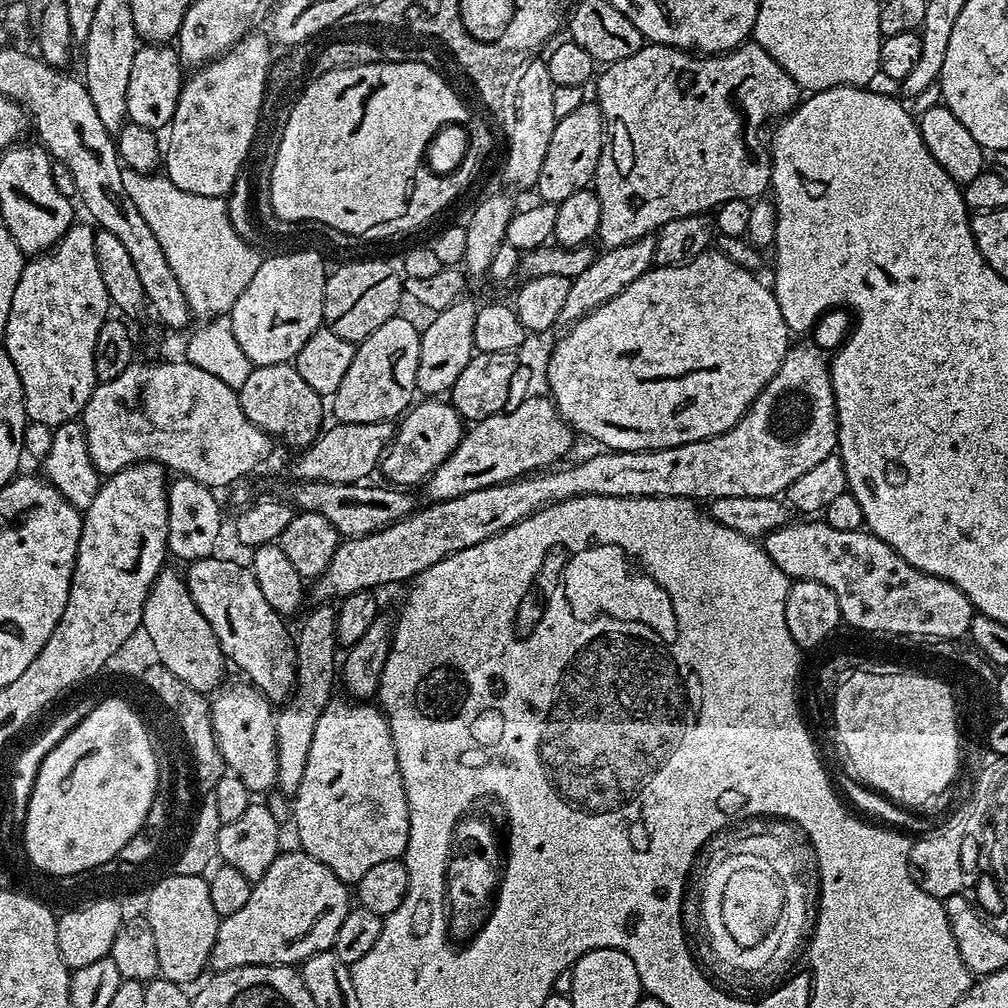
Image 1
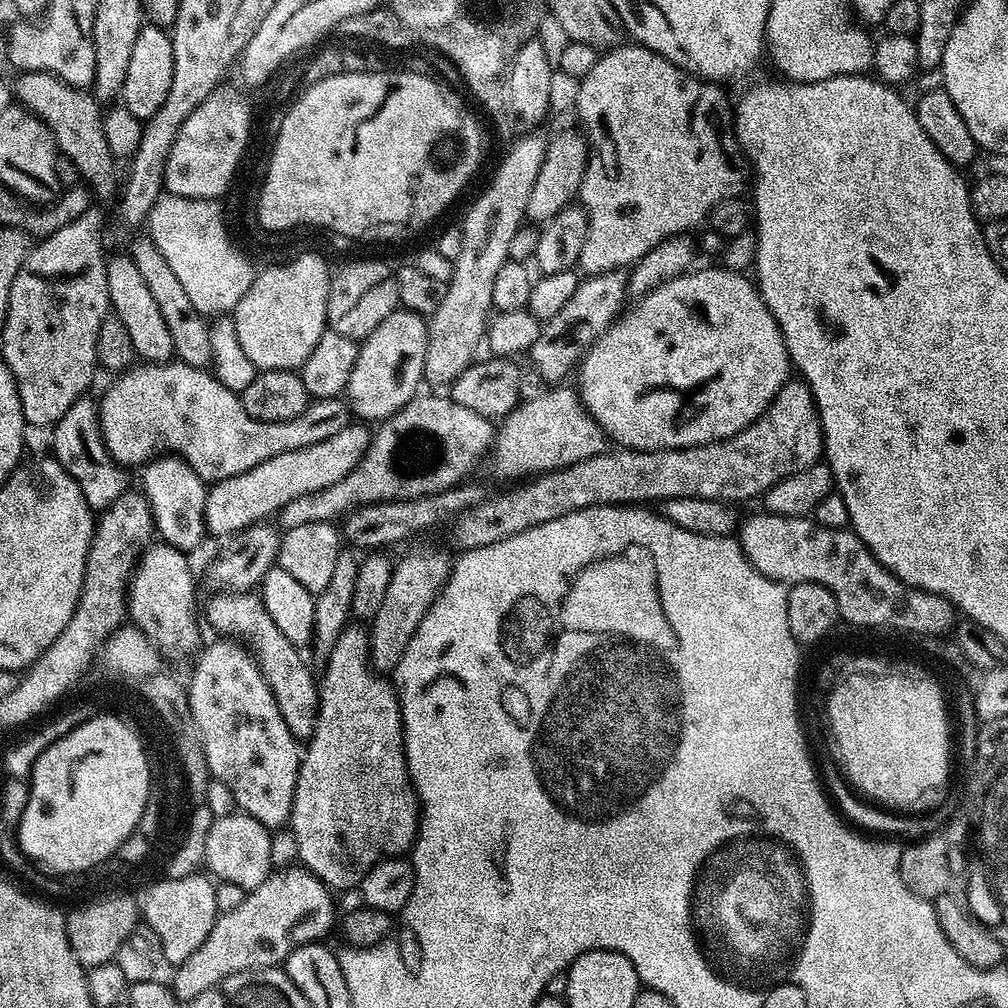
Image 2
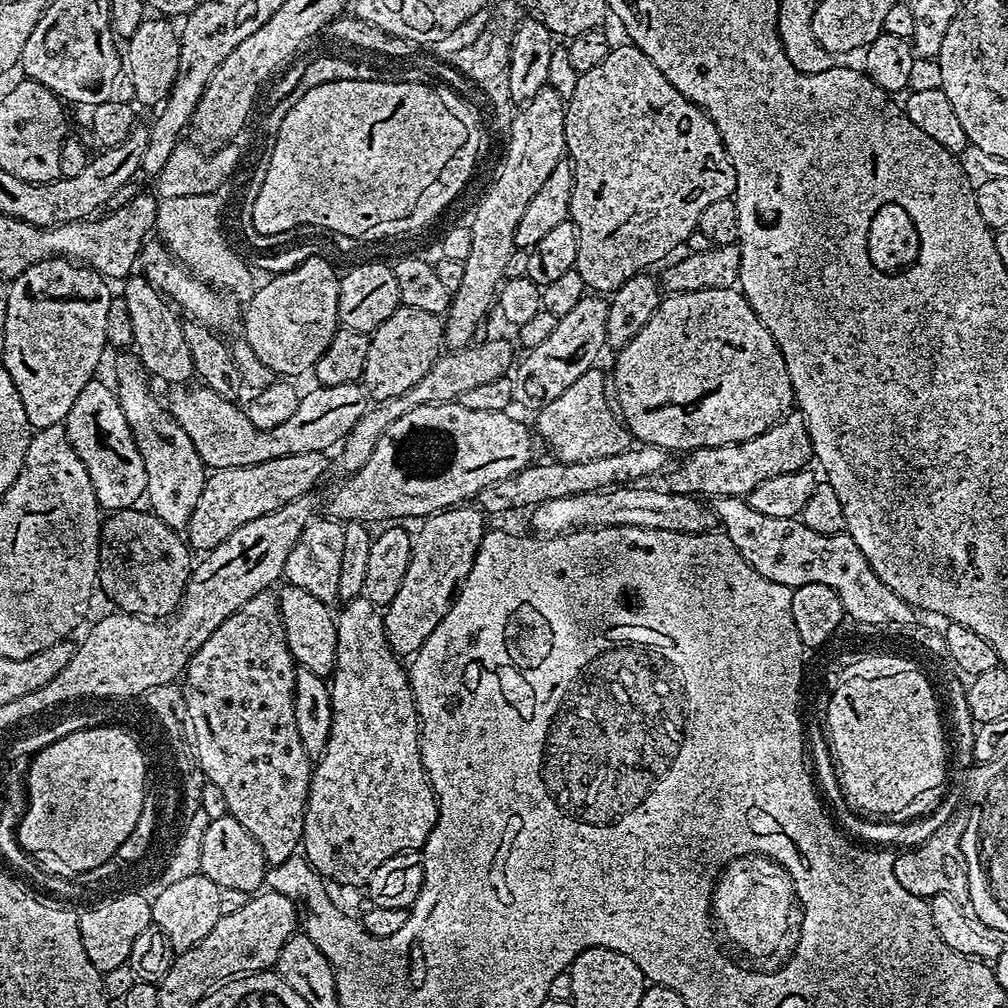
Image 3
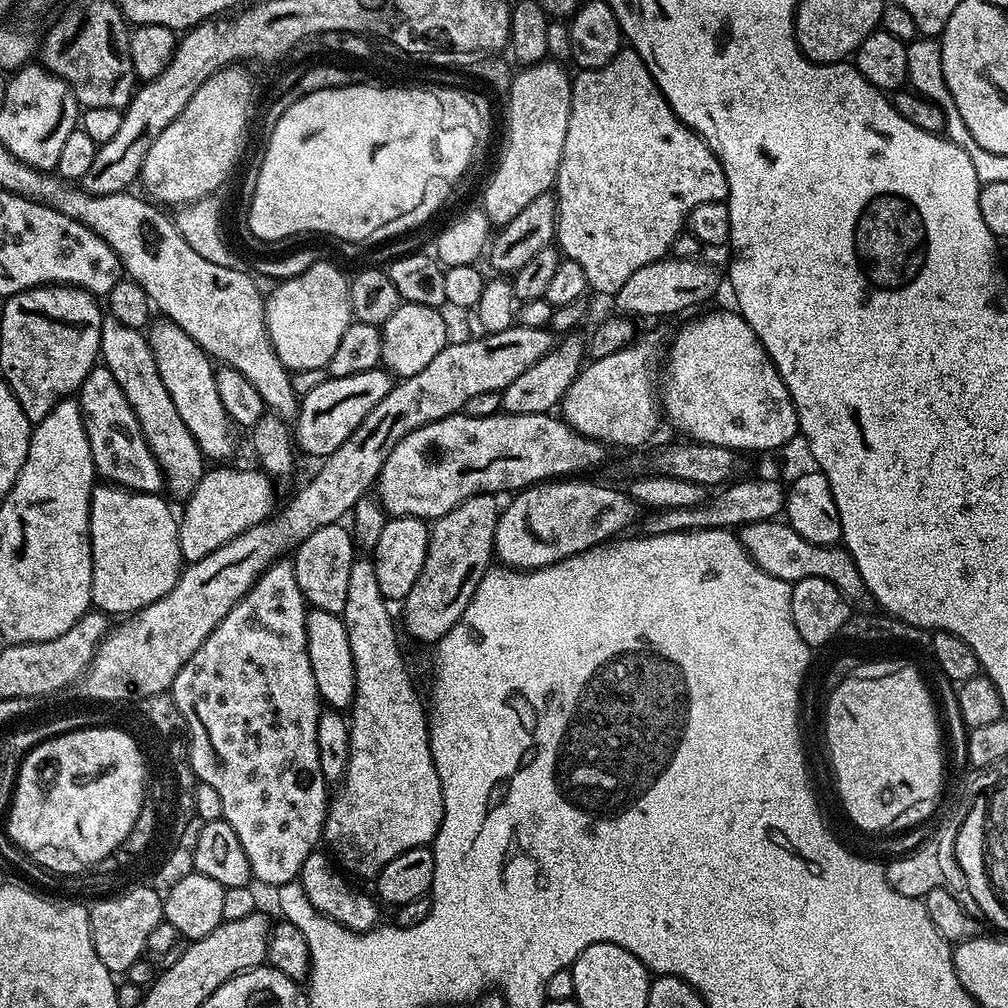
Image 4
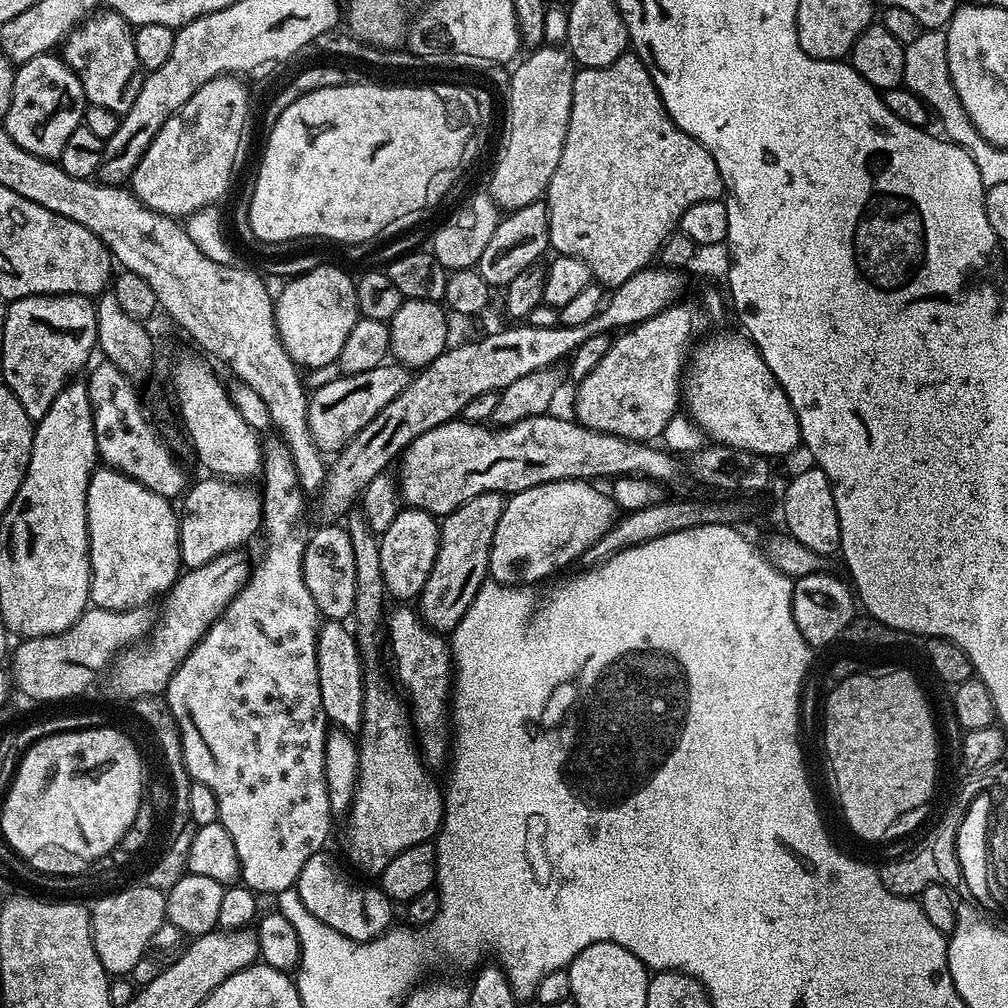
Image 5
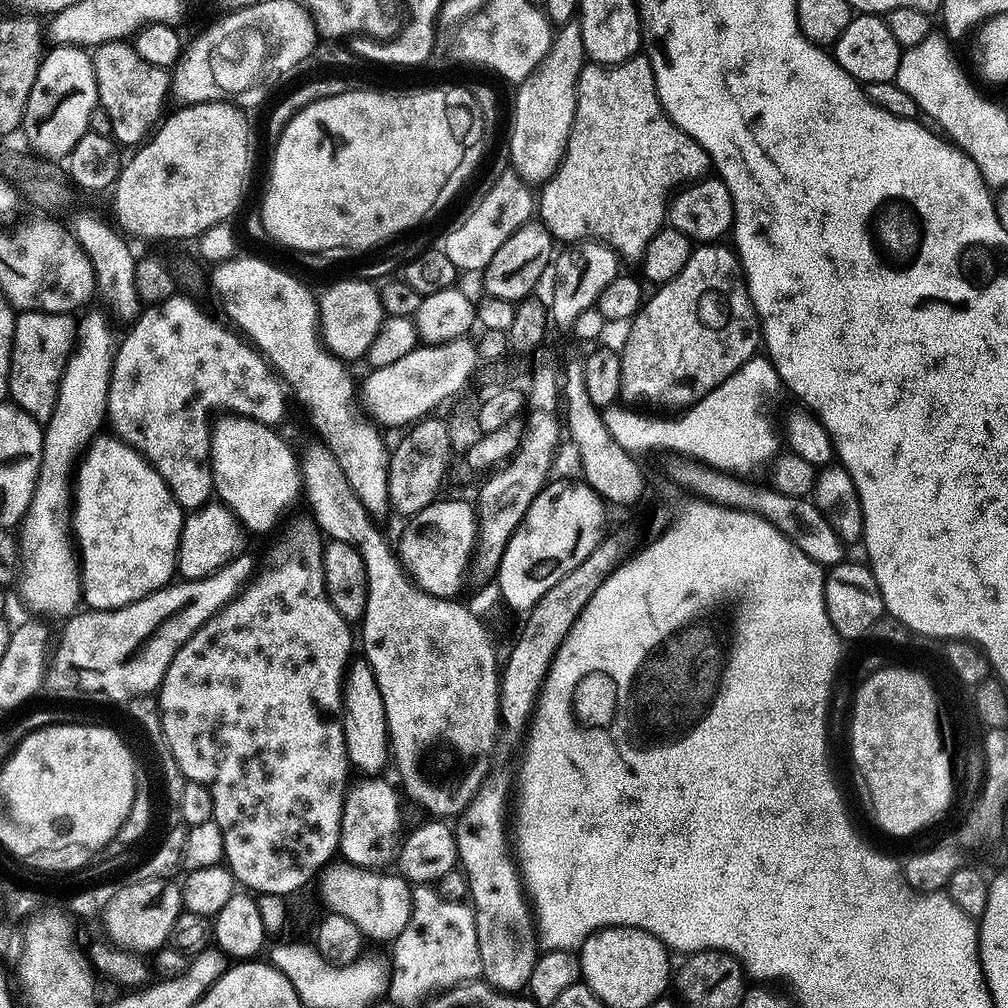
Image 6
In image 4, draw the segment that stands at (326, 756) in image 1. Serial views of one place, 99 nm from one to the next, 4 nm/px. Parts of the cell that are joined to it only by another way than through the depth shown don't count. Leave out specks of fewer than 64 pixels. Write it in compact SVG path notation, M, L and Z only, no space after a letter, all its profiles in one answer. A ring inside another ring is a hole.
M356 558L352 561L352 569L350 570L350 586L346 590L346 606L342 613L342 619L346 626L346 634L350 640L350 654L354 664L354 675L356 676L356 692L352 695L350 703L350 713L347 717L348 721L348 761L344 767L342 779L338 786L340 789L336 793L331 793L330 799L326 804L324 814L324 828L322 831L322 840L326 845L327 851L334 857L335 863L339 865L345 873L353 872L356 876L369 876L375 878L379 876L382 869L386 867L394 858L398 858L398 854L402 854L406 850L414 850L415 848L423 848L431 845L435 840L440 823L444 817L444 803L442 802L442 786L438 778L438 770L432 761L430 754L430 742L428 741L428 717L426 715L426 704L420 701L420 696L416 693L416 688L412 685L412 676L408 673L408 668L404 665L404 656L400 653L400 648L396 645L396 628L392 625L392 616L388 613L390 608L389 601L385 600L382 590L378 590L378 578L374 574L374 566L372 560L368 558Z

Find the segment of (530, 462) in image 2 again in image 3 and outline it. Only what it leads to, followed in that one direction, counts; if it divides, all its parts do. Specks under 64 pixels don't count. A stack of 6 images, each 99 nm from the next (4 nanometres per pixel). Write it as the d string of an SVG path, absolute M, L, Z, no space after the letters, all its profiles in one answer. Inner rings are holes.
M599 370L582 374L574 386L566 386L566 390L558 394L554 402L539 409L535 416L534 428L539 439L543 443L545 440L552 451L551 455L562 462L590 462L594 458L606 458L610 454L624 452L634 443L628 425L610 403L610 384L604 381Z

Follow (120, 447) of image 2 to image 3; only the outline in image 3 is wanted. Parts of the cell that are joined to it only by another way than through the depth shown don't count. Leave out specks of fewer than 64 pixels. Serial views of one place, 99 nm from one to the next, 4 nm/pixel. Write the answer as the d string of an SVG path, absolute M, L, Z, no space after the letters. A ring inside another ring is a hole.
M359 383L314 388L313 392L305 391L301 395L298 410L294 410L287 422L269 432L257 432L254 422L250 422L247 411L242 410L239 403L218 398L214 390L203 386L196 386L189 396L171 402L170 409L193 440L205 466L212 470L241 468L294 454L327 453L328 448L335 449L369 411L369 393Z

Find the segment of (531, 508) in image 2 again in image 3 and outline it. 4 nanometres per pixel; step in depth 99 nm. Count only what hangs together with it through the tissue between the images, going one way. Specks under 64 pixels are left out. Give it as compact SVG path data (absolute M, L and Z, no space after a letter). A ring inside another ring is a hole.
M789 411L770 430L750 438L746 442L698 448L683 457L677 472L669 471L667 491L678 492L695 498L719 498L722 496L747 497L748 492L766 478L775 475L797 472L811 461L812 443L806 430L806 422L799 411Z

